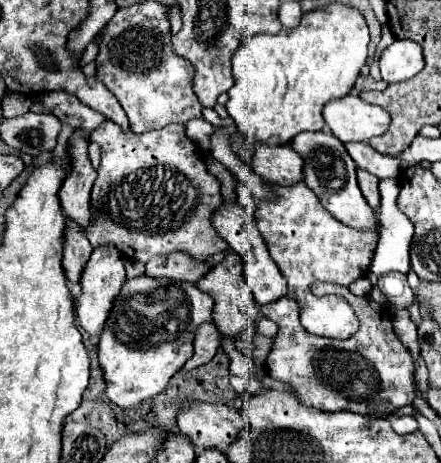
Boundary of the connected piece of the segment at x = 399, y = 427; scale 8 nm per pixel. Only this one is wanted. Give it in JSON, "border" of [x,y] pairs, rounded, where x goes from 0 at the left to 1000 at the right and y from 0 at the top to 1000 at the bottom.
{"border":[[[907,898],[889,907],[889,924],[898,937],[930,937],[939,929],[948,929],[948,911],[939,898]]]}

